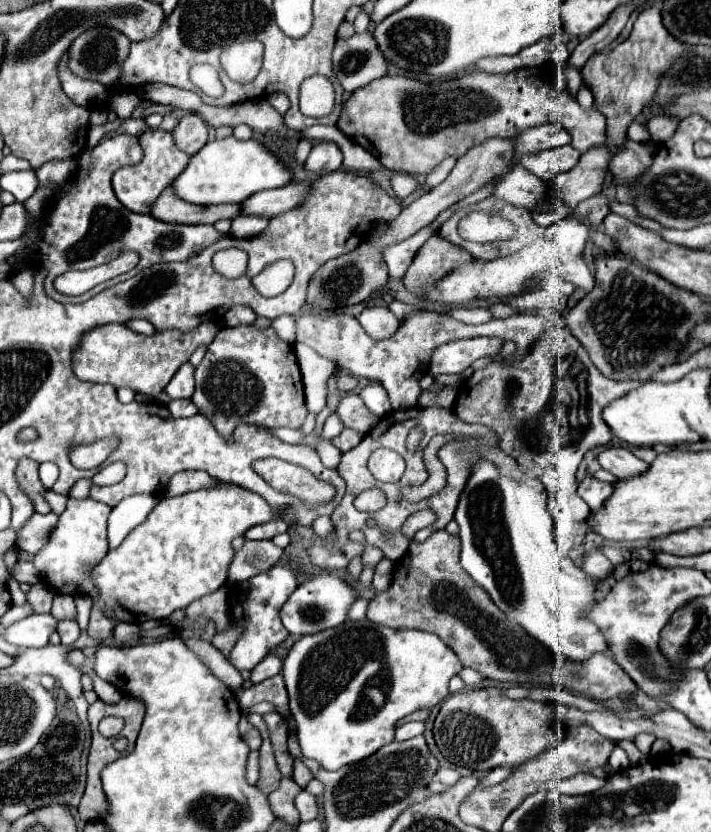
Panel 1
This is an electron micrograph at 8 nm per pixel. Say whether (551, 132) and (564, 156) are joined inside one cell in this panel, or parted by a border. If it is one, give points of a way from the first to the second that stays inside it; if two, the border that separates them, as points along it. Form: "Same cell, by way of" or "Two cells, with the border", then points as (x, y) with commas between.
Two cells, with the border (520, 157), (523, 156), (523, 154), (534, 154), (540, 151), (545, 151), (546, 149), (555, 149), (556, 147), (561, 147), (570, 144)

